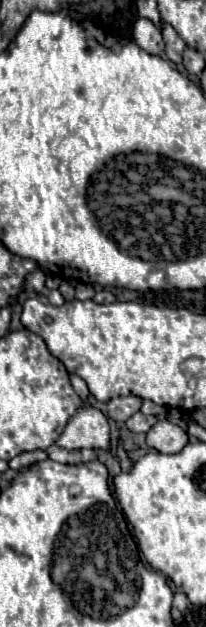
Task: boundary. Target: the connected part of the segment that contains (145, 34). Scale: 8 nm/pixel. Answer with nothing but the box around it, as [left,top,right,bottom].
[134,18,164,56]

